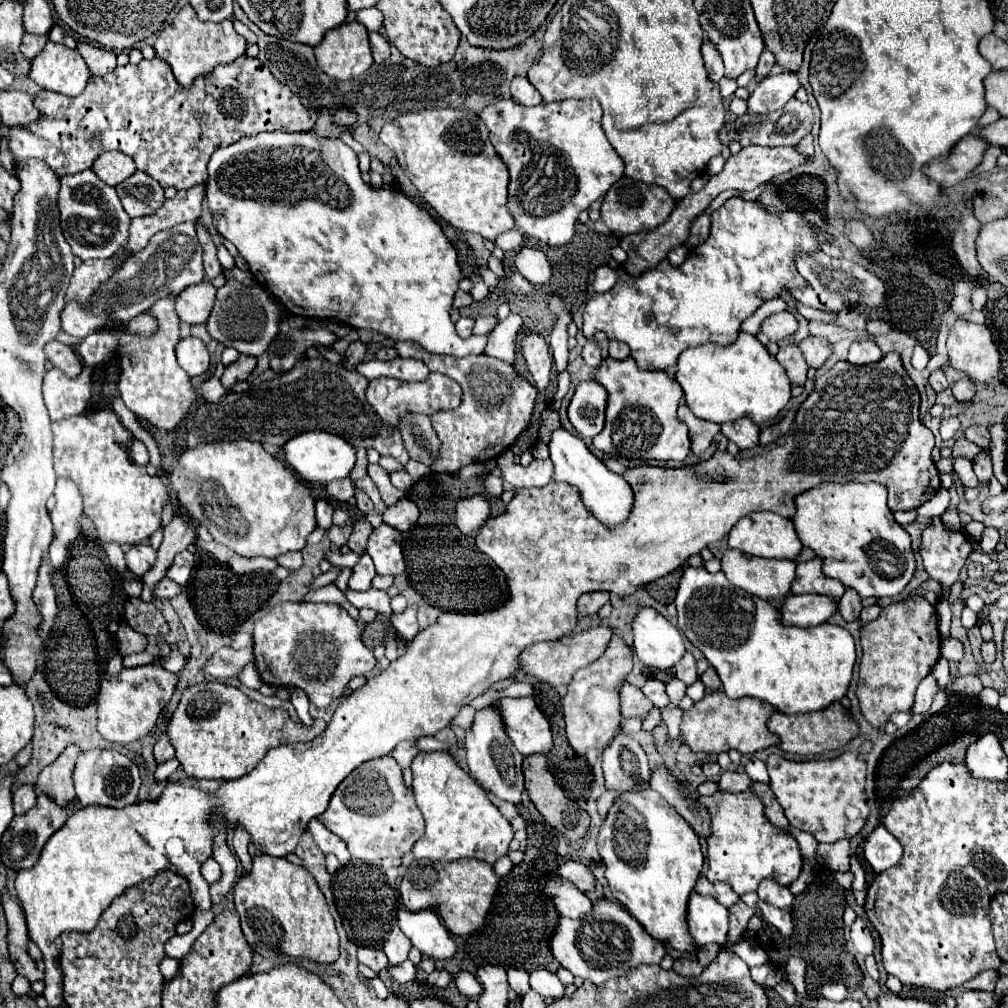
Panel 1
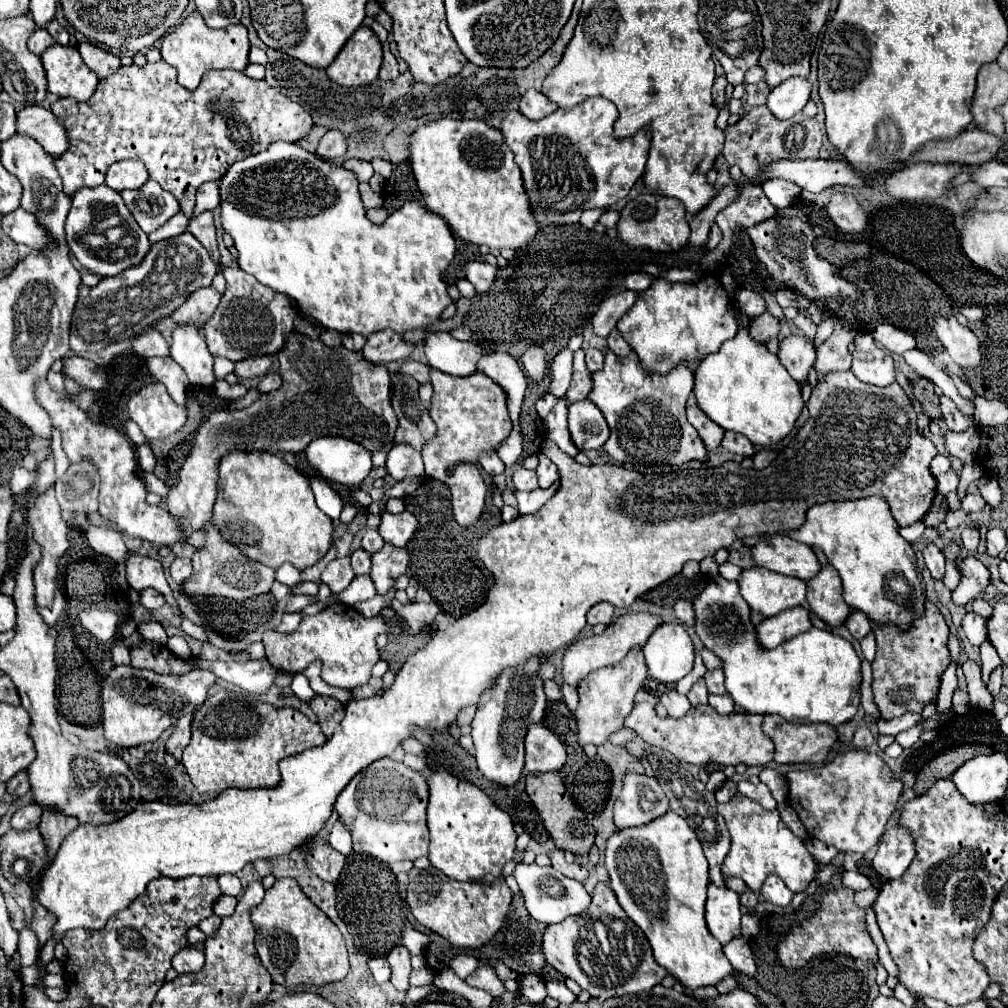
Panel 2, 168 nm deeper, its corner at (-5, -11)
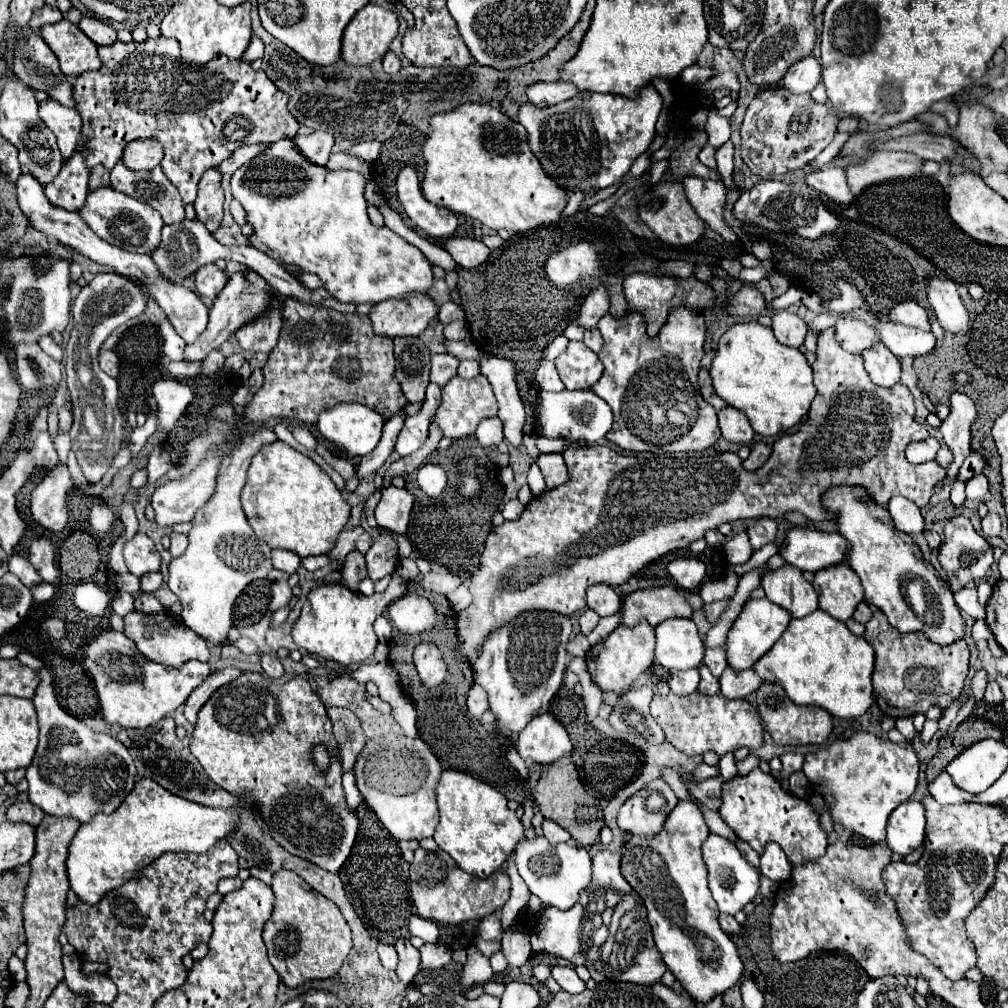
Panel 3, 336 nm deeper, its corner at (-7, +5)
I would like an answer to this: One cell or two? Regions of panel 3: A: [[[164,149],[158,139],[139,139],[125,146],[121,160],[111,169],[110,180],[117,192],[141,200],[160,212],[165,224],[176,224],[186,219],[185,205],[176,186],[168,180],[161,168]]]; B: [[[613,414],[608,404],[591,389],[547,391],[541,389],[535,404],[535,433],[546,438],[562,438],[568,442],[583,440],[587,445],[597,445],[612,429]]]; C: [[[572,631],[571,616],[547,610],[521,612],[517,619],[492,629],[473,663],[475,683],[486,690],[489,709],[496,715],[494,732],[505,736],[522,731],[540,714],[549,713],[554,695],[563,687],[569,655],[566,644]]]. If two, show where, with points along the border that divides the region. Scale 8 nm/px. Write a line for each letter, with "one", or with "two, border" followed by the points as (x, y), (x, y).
A: two, border (121, 160), (134, 170), (151, 170), (156, 165), (160, 165)
B: one
C: one

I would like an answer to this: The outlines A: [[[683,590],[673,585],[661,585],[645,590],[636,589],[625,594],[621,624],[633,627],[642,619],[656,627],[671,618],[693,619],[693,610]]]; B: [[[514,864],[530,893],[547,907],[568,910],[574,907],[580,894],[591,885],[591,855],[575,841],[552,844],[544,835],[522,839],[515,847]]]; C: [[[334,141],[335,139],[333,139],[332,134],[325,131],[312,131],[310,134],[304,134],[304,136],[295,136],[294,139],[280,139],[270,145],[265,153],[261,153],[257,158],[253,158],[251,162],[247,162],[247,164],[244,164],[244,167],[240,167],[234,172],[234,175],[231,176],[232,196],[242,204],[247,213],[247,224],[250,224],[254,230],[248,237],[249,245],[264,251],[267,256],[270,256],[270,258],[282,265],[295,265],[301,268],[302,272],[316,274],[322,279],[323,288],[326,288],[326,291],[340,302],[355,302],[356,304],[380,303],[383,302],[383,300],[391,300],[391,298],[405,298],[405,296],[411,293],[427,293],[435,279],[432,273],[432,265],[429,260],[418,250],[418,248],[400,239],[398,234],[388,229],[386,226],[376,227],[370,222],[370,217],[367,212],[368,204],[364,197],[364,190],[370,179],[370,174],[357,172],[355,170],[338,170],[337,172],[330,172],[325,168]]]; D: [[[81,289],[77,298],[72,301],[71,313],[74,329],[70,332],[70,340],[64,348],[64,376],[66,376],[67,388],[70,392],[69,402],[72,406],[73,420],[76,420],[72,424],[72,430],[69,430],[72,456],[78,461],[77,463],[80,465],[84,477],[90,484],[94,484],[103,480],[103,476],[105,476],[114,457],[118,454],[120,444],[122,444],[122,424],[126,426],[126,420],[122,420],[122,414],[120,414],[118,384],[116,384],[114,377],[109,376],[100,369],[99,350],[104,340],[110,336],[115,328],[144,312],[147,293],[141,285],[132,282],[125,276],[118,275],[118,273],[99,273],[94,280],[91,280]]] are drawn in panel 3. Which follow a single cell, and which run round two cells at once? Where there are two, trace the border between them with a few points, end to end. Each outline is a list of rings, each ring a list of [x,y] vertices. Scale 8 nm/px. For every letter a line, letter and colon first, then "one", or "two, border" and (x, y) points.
A: one
B: one
C: two, border (293, 139), (292, 145), (308, 162), (324, 167)
D: one

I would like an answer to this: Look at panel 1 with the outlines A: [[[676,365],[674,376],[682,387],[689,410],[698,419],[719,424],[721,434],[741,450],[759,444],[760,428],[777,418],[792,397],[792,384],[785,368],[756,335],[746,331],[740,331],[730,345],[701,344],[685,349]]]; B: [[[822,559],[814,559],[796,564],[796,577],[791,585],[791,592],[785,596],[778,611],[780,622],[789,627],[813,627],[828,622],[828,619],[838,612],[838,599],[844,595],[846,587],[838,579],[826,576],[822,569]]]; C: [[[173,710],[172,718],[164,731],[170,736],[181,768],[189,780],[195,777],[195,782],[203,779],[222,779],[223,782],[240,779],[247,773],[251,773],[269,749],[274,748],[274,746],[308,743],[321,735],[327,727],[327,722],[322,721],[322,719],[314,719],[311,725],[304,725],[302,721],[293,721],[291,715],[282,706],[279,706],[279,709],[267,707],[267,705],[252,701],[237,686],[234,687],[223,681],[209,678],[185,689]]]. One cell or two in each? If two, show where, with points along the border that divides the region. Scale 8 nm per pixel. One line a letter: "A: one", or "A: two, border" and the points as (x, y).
A: two, border (720, 426), (725, 421), (746, 417), (760, 427)
B: two, border (790, 593), (808, 592), (825, 594), (837, 601)
C: one

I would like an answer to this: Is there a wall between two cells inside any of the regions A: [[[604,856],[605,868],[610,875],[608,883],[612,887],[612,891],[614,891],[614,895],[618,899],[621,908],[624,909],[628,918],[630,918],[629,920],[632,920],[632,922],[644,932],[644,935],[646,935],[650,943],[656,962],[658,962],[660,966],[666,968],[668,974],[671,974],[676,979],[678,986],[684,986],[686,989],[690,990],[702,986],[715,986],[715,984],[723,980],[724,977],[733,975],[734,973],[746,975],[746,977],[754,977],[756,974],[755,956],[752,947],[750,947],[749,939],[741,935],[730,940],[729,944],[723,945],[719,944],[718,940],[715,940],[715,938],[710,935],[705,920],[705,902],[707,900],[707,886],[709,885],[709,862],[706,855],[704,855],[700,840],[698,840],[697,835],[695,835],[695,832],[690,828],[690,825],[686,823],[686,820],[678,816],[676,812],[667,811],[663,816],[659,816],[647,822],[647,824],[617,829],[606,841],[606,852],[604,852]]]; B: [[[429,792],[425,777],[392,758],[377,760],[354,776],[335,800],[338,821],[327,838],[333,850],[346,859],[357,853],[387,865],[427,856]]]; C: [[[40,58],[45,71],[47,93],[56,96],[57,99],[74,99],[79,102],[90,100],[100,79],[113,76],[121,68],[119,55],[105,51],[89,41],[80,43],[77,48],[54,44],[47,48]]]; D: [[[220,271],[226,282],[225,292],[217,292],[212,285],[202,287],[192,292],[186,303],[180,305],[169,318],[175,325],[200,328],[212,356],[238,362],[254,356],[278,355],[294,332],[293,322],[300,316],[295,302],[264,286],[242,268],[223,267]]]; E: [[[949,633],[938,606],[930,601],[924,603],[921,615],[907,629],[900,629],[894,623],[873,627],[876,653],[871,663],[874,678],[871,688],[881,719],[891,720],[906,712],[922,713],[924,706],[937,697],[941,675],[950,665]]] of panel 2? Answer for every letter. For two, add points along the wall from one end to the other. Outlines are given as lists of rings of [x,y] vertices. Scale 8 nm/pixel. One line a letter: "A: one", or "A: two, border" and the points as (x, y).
A: two, border (723, 945), (722, 951), (735, 972)
B: two, border (338, 821), (350, 834), (353, 852)
C: two, border (77, 48), (79, 56), (85, 65), (99, 79)
D: two, border (222, 293), (213, 314), (201, 329)
E: one

